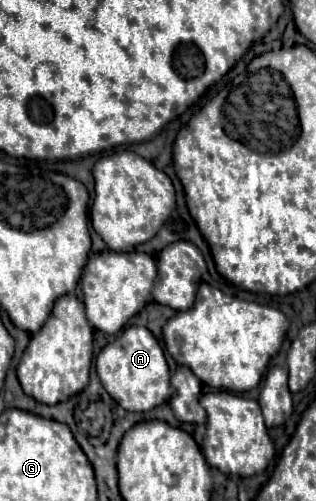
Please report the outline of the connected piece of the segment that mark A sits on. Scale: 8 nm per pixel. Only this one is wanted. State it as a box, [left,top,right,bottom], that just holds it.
[96,327,170,411]

